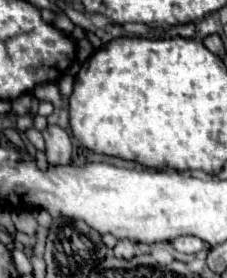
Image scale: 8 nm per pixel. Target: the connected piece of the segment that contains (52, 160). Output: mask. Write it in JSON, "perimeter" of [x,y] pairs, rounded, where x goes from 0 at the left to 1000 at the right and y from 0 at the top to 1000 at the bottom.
{"perimeter":[[[211,453],[185,475],[185,489],[203,504],[211,590],[308,590],[317,511],[308,511],[308,489],[291,482],[291,468],[273,468],[264,453]]]}

